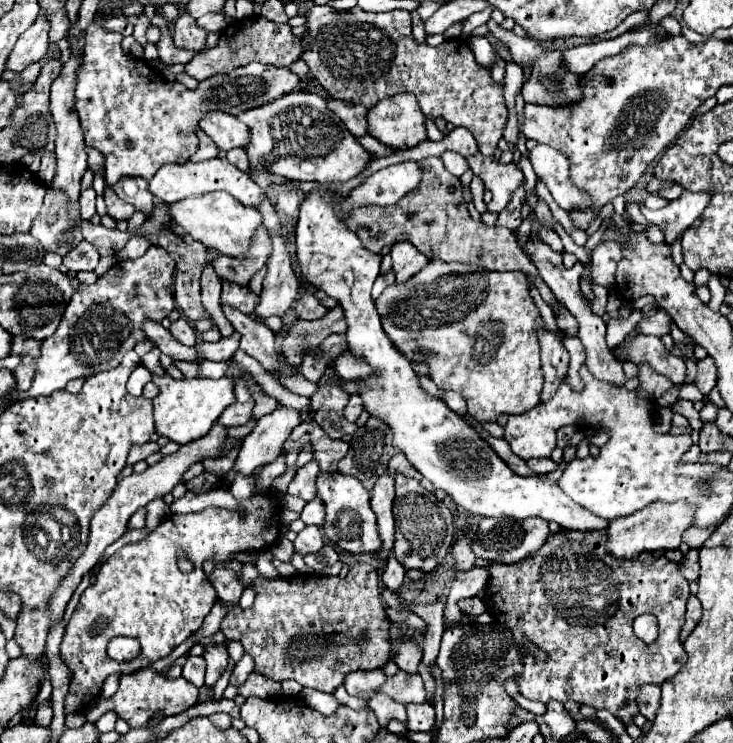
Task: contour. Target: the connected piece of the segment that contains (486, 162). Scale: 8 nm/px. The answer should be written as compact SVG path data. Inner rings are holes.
M480 151L476 155L470 155L466 161L474 175L478 175L484 181L486 189L492 193L488 211L502 211L512 199L516 187L524 181L522 171L514 163L502 165L494 157L482 157Z

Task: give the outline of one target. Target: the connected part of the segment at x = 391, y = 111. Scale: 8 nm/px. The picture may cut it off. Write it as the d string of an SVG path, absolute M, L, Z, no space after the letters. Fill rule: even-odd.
M400 93L376 103L368 113L368 135L394 149L410 149L428 139L424 113L412 93Z

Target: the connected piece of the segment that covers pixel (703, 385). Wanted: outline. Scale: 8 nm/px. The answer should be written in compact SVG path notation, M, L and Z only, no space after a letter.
M706 357L702 361L698 361L698 373L696 373L696 387L708 395L712 391L712 387L716 385L716 365L714 365L714 359Z

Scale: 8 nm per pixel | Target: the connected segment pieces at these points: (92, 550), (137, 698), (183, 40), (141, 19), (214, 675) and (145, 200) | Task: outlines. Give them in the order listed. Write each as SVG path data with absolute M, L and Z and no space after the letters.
M214 423L214 427L208 431L206 437L182 445L176 453L172 453L172 455L168 455L168 457L162 457L160 463L148 467L144 473L138 473L138 475L132 473L130 477L122 479L122 481L116 485L112 497L110 497L110 499L108 499L108 501L106 501L106 503L104 503L104 505L94 513L94 517L92 517L90 539L88 539L88 547L86 547L86 551L78 557L78 561L74 563L70 575L60 583L58 591L56 591L56 593L52 595L52 599L50 599L52 623L56 623L56 621L64 615L64 609L66 609L66 605L68 605L72 593L76 591L80 579L82 579L82 577L84 577L84 575L86 575L86 573L88 573L88 571L90 571L90 569L100 561L100 557L102 557L102 553L106 551L106 547L112 545L116 539L120 539L120 537L124 535L124 531L128 529L128 519L130 519L130 515L134 515L140 507L146 507L152 499L156 499L156 497L160 497L160 495L162 495L162 497L168 495L168 493L170 493L178 483L182 483L182 475L188 471L190 465L194 465L194 463L202 463L204 459L218 459L218 457L222 455L222 449L224 449L224 441L226 441L226 437L228 437L228 429L222 427L222 425L218 425L218 423Z
M140 669L120 679L118 691L110 699L98 699L92 707L86 709L86 717L90 723L96 723L106 711L114 709L130 727L142 727L156 711L164 711L166 715L180 715L194 707L198 701L198 687L188 683L184 677L166 679L166 675L154 669Z
M184 11L174 23L174 43L180 49L200 51L206 45L206 31L196 25L196 21Z
M138 15L138 17L130 17L130 21L132 21L132 25L134 25L134 37L136 37L136 41L138 43L146 43L146 37L144 37L144 33L146 33L146 29L148 29L148 25L150 25L150 19L146 17L146 15Z
M226 643L204 645L202 657L208 663L208 667L206 667L206 685L214 687L218 677L226 671L226 665L228 665L228 659L230 659L228 657L228 647L226 647Z
M126 177L124 179L124 187L122 187L122 181L116 183L112 187L116 191L116 195L128 203L134 205L136 211L142 211L146 217L152 215L152 195L148 191L148 181L140 179L140 177Z

